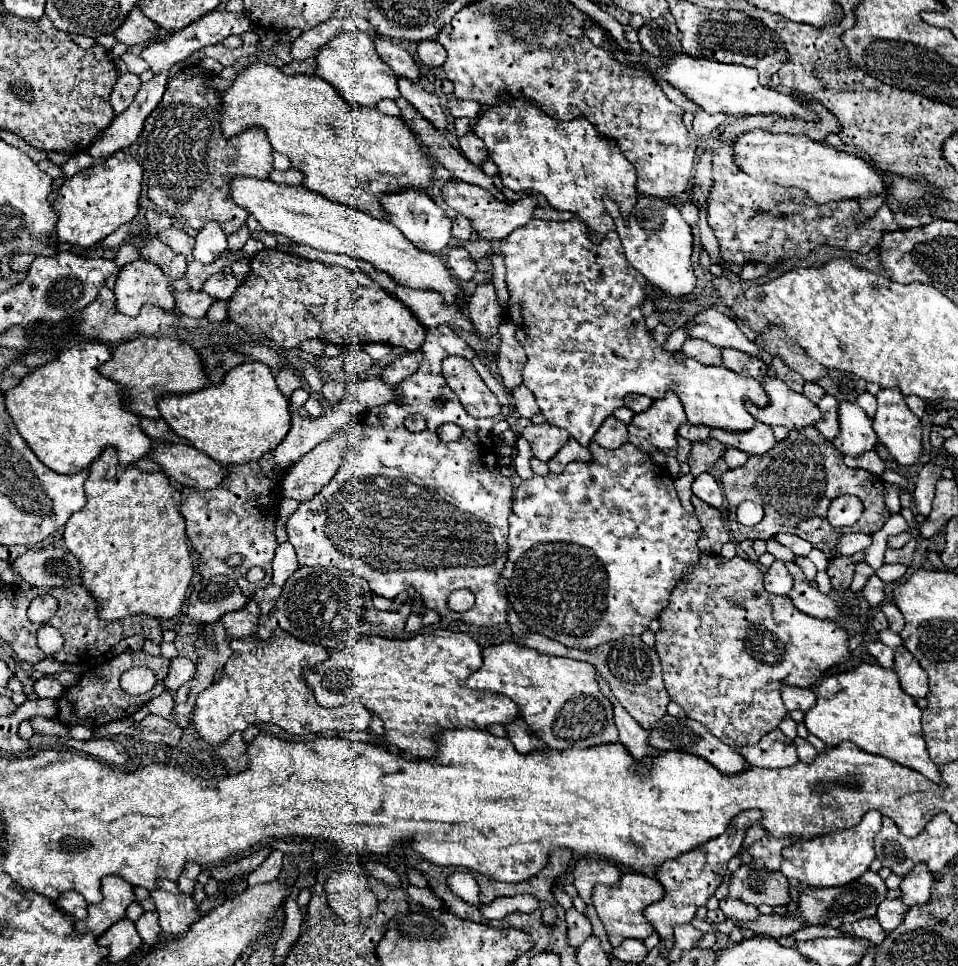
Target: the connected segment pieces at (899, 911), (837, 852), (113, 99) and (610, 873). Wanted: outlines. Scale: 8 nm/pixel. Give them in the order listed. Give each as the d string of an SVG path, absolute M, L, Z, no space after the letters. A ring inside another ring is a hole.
M896 898L896 900L884 900L884 902L878 906L876 918L878 918L880 926L882 926L886 932L892 932L892 930L904 920L906 912L908 912L908 906L904 906L900 898Z
M870 810L860 824L848 830L828 832L822 836L814 836L810 840L806 838L794 838L788 848L784 848L784 862L780 872L786 878L794 878L802 884L816 886L816 888L830 888L830 886L844 886L856 878L860 878L872 860L876 858L874 852L874 834L878 832L882 824L882 814L876 810Z
M126 72L126 74L120 74L118 82L114 84L114 90L110 94L110 104L114 108L114 114L120 116L134 100L138 88L140 88L140 76L138 74L132 74L132 72Z
M582 858L578 860L574 868L574 886L578 890L578 896L586 902L592 904L592 888L596 884L614 884L620 878L620 868L610 864L608 860L588 860Z

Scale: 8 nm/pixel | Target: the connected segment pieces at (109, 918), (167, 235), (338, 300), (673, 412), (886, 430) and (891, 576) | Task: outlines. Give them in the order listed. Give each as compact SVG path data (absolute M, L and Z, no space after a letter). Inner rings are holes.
M106 876L102 880L104 900L88 906L88 916L76 922L76 932L92 932L94 936L102 936L112 924L126 916L128 904L134 902L132 884L126 884L122 878Z
M166 228L166 230L160 230L158 234L156 234L164 244L168 244L174 252L178 252L178 254L184 254L184 256L188 256L188 260L192 260L192 256L190 256L190 252L192 252L192 248L194 248L194 238L190 236L190 234L186 234L182 228Z
M260 250L250 260L250 274L232 296L228 316L258 342L272 342L280 348L298 348L304 340L324 340L336 346L360 346L370 342L384 342L390 346L404 346L406 350L420 350L426 328L396 296L388 294L380 284L370 280L364 272L352 272L342 266L328 266L324 262L306 260L282 250Z
M668 392L664 398L654 400L648 410L634 414L628 432L646 438L660 450L674 450L678 446L678 426L684 422L682 402L674 392Z
M884 388L878 392L878 412L872 420L874 430L880 438L880 442L888 448L888 452L894 456L894 460L900 466L912 466L922 456L922 424L920 420L910 412L910 408L904 402L904 394L898 388Z
M898 562L898 564L884 564L882 568L876 570L876 576L880 576L880 580L884 580L884 582L896 582L896 580L900 580L906 572L908 572L908 568Z

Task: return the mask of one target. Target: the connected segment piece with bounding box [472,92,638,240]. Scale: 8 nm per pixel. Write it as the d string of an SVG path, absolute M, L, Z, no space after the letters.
M502 92L498 104L480 112L472 130L486 144L506 188L540 192L552 208L578 214L590 226L590 240L600 240L614 230L614 220L602 204L604 196L610 196L628 214L638 200L634 166L624 158L618 142L598 134L586 118L560 122L550 118L538 102Z

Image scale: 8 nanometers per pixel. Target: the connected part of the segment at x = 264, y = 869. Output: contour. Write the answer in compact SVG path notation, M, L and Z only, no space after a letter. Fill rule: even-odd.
M272 850L270 856L260 864L258 870L254 870L250 876L248 876L248 884L264 884L264 882L274 882L278 878L278 872L280 872L280 866L282 866L282 852L280 850Z

